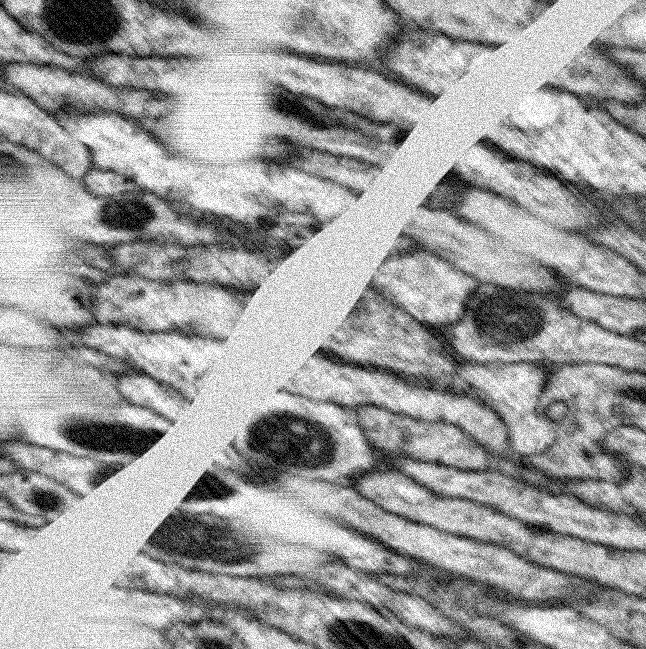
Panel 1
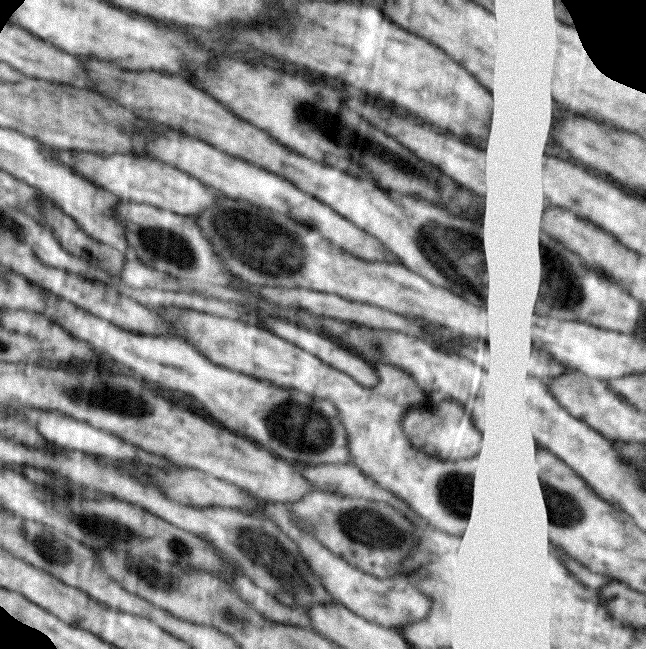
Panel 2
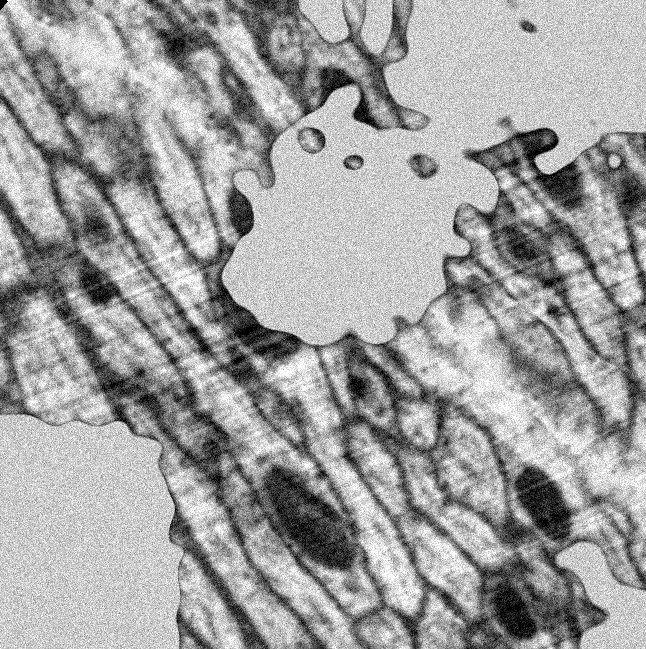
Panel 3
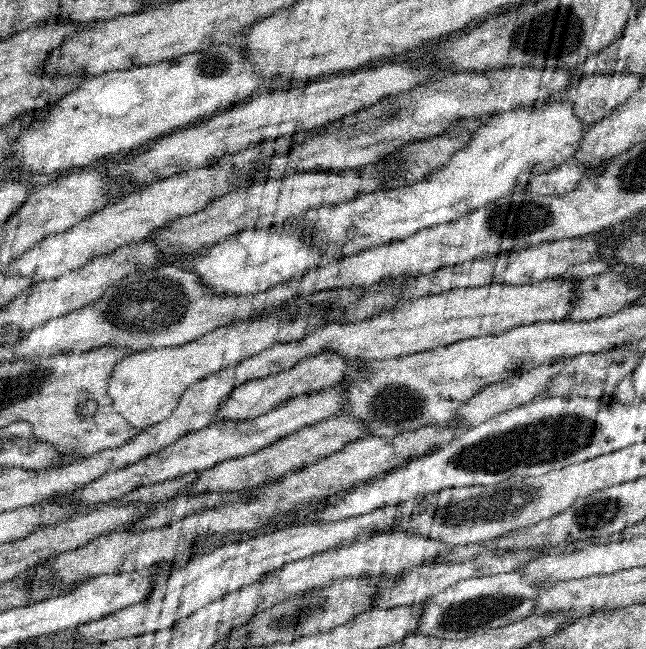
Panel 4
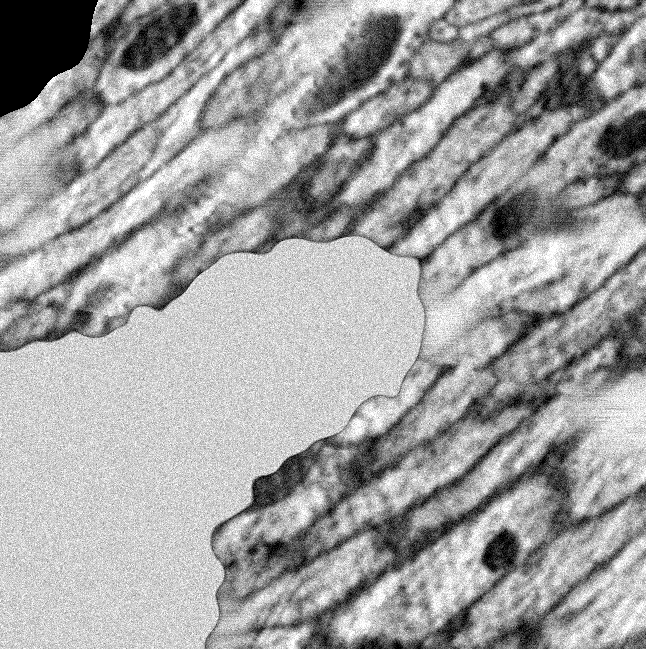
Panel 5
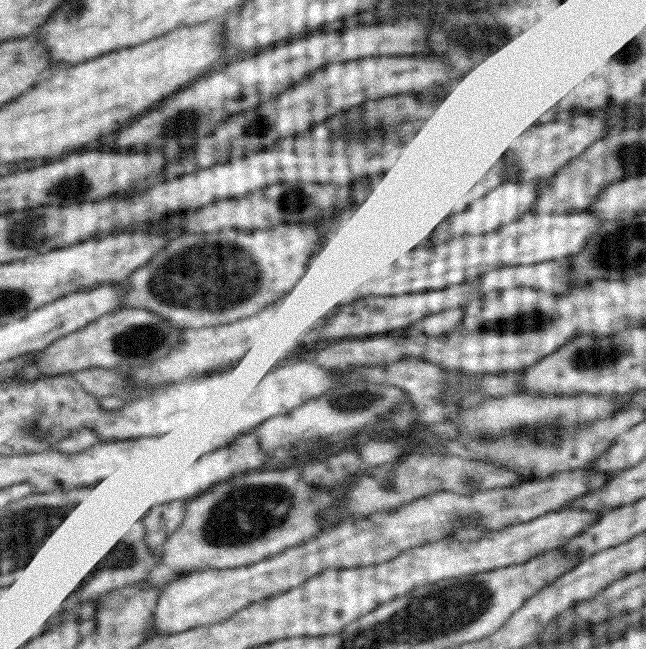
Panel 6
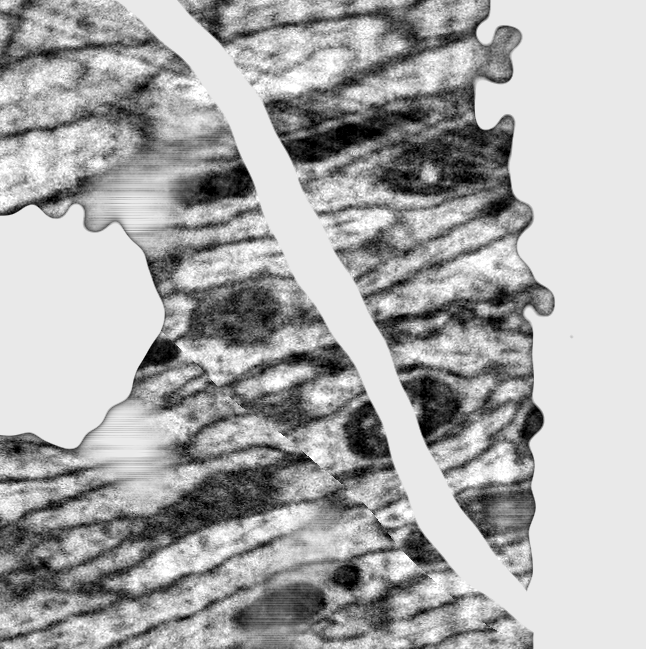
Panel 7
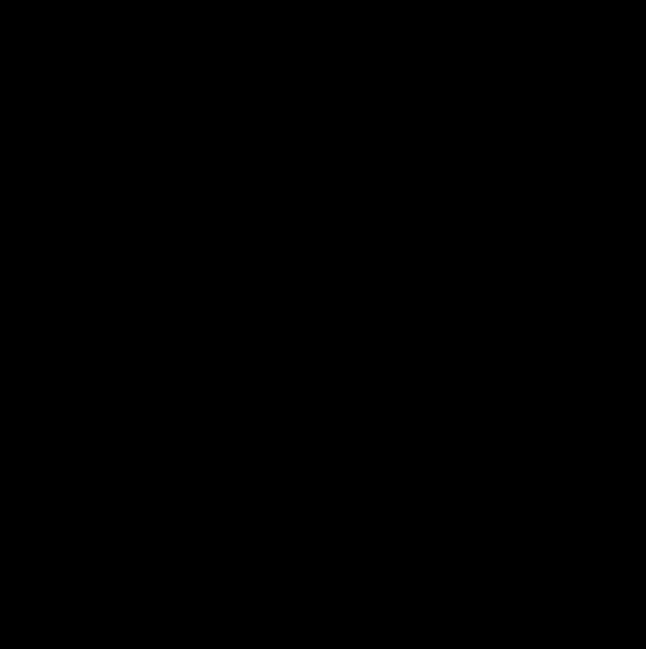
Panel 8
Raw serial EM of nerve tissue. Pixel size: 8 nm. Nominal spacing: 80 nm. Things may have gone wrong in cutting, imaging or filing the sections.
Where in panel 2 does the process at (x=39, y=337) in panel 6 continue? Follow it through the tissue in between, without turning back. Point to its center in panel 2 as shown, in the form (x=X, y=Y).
(x=129, y=177)

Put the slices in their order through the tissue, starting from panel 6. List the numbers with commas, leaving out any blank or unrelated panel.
6, 3, 2, 7, 1, 4, 5

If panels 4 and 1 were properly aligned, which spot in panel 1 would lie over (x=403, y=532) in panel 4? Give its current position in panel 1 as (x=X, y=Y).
(x=276, y=562)

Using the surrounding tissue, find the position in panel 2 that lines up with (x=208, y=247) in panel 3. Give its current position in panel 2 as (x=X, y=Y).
(x=176, y=195)

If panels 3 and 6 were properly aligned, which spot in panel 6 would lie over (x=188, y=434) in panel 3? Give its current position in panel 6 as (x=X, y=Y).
(x=229, y=125)

